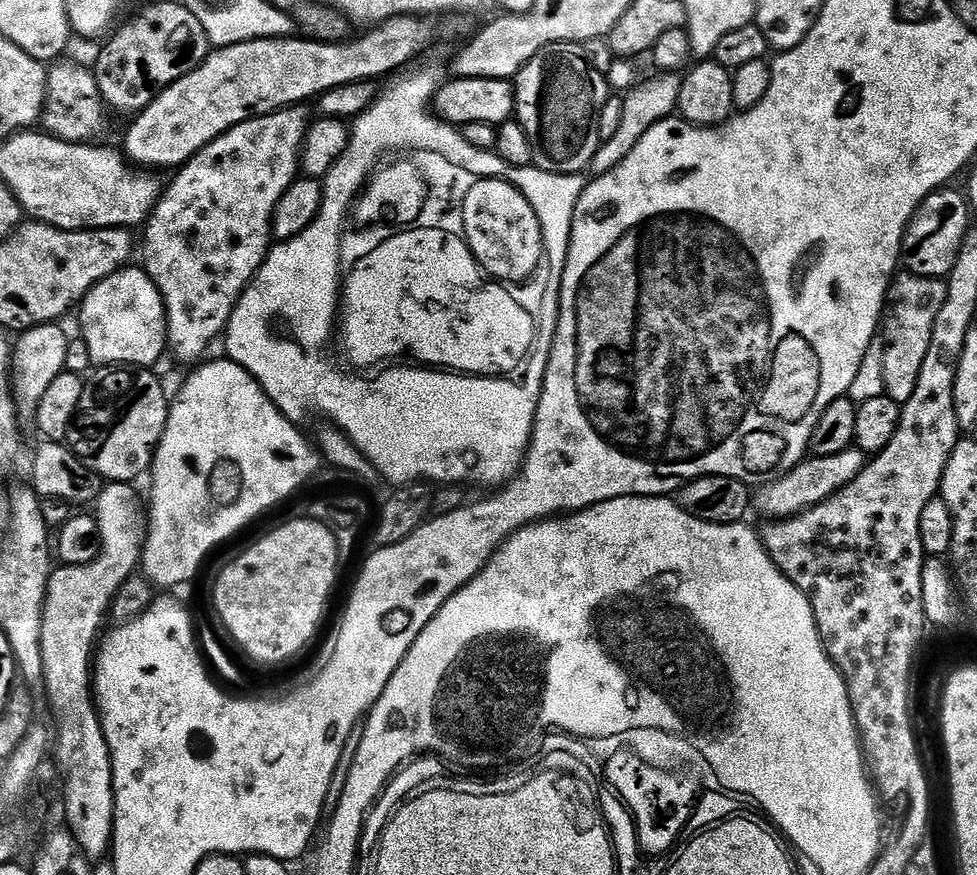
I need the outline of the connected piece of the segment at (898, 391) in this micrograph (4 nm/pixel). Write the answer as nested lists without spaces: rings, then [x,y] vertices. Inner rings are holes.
[[[900,274],[892,281],[882,317],[882,340],[886,354],[884,391],[896,404],[906,406],[914,398],[914,390],[918,390],[922,362],[926,362],[926,354],[934,338],[934,326],[947,297],[947,283],[935,276]]]

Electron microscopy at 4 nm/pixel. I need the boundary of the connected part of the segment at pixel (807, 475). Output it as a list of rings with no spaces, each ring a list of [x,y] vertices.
[[[849,450],[834,456],[816,456],[805,459],[800,467],[791,474],[781,475],[760,486],[765,486],[765,488],[755,489],[755,511],[760,511],[765,516],[765,521],[768,522],[790,520],[793,516],[801,515],[805,510],[811,510],[816,505],[831,500],[837,492],[843,492],[848,485],[859,478],[865,467],[866,457],[859,450]]]

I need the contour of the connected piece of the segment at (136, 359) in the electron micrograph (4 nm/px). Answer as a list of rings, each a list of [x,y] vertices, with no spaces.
[[[129,266],[112,276],[107,276],[100,284],[95,284],[79,305],[82,339],[90,350],[93,365],[127,366],[132,370],[148,370],[160,360],[168,344],[168,315],[164,309],[164,299],[158,286],[148,277],[147,271],[140,272]]]

